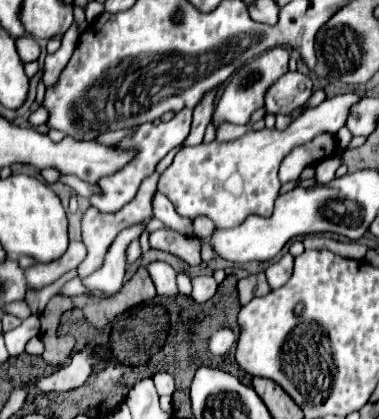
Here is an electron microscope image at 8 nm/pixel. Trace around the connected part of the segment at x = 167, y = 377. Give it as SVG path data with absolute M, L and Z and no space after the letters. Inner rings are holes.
M156 372L152 376L152 380L154 380L156 390L158 390L160 396L170 398L174 394L174 378L172 378L172 374L168 374L168 372Z

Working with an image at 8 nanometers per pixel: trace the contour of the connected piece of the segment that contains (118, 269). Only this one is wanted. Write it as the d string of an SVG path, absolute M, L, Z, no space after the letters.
M148 220L140 222L140 224L134 224L134 226L128 226L124 228L116 238L114 242L110 244L106 256L104 256L104 264L92 272L90 276L86 276L82 280L82 284L94 292L94 290L100 290L100 292L106 292L106 294L116 294L116 290L120 290L120 286L124 284L124 272L126 272L126 250L128 250L128 244L136 238L140 238L140 234L144 232Z

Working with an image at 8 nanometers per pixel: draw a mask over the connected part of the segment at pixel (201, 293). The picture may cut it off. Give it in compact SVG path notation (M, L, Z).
M194 276L192 278L192 300L198 304L208 302L216 294L216 280L212 276Z

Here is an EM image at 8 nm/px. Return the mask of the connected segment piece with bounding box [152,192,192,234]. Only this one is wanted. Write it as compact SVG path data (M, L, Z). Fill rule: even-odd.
M162 192L154 194L154 198L152 198L152 212L154 212L154 218L158 218L158 220L162 220L166 224L166 228L178 230L180 234L192 234L192 220L180 218L176 214L172 202Z

